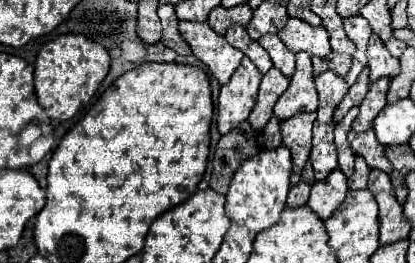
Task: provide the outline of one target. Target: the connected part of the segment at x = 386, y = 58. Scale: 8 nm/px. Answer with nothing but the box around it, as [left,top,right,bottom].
[367,33,399,81]

